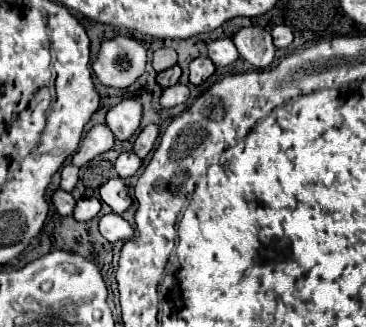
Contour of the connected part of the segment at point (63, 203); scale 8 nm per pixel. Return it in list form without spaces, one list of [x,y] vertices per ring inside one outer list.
[[[58,188],[58,190],[52,194],[52,204],[54,204],[54,208],[56,208],[56,212],[58,212],[60,216],[70,216],[72,210],[74,210],[76,200],[72,198],[70,192]]]

